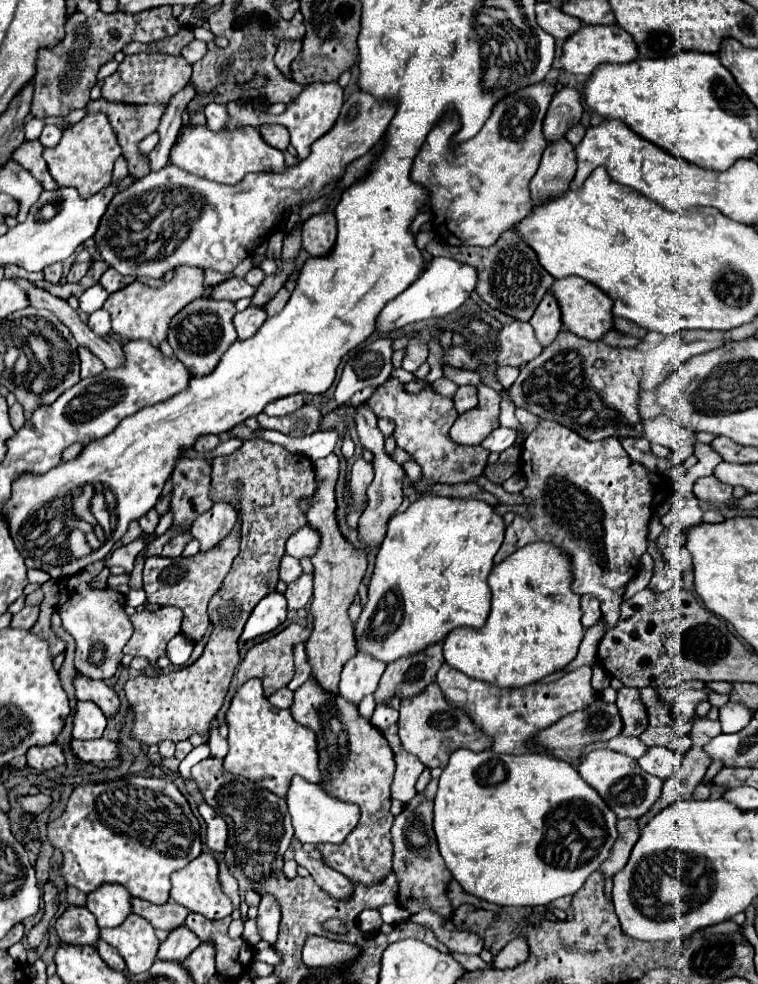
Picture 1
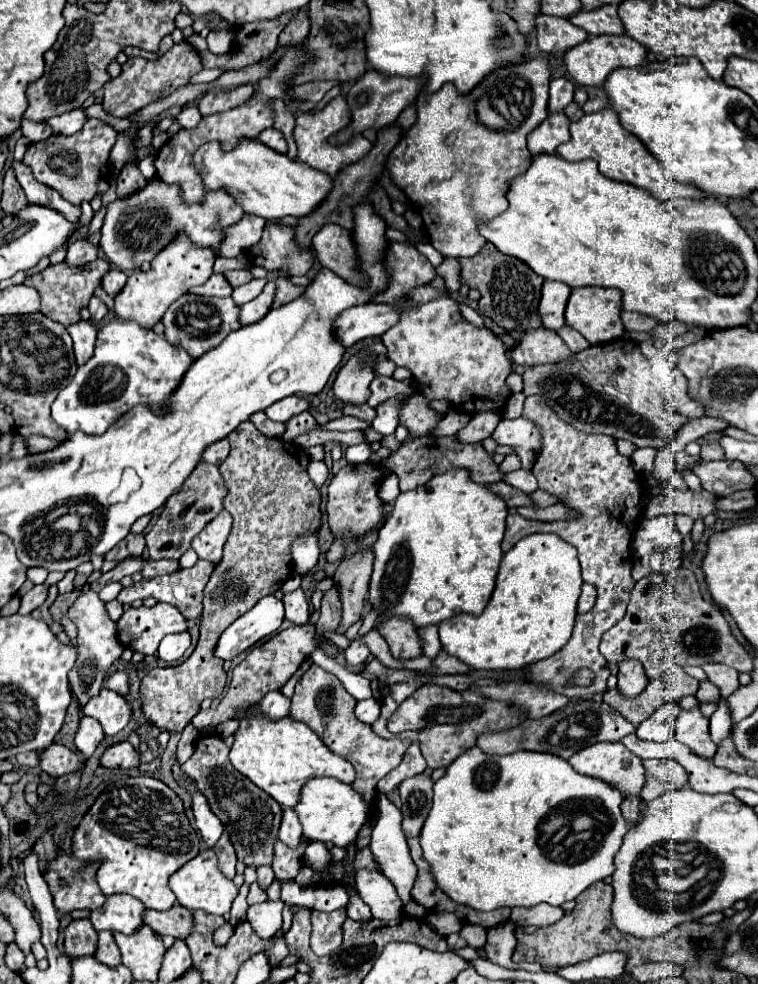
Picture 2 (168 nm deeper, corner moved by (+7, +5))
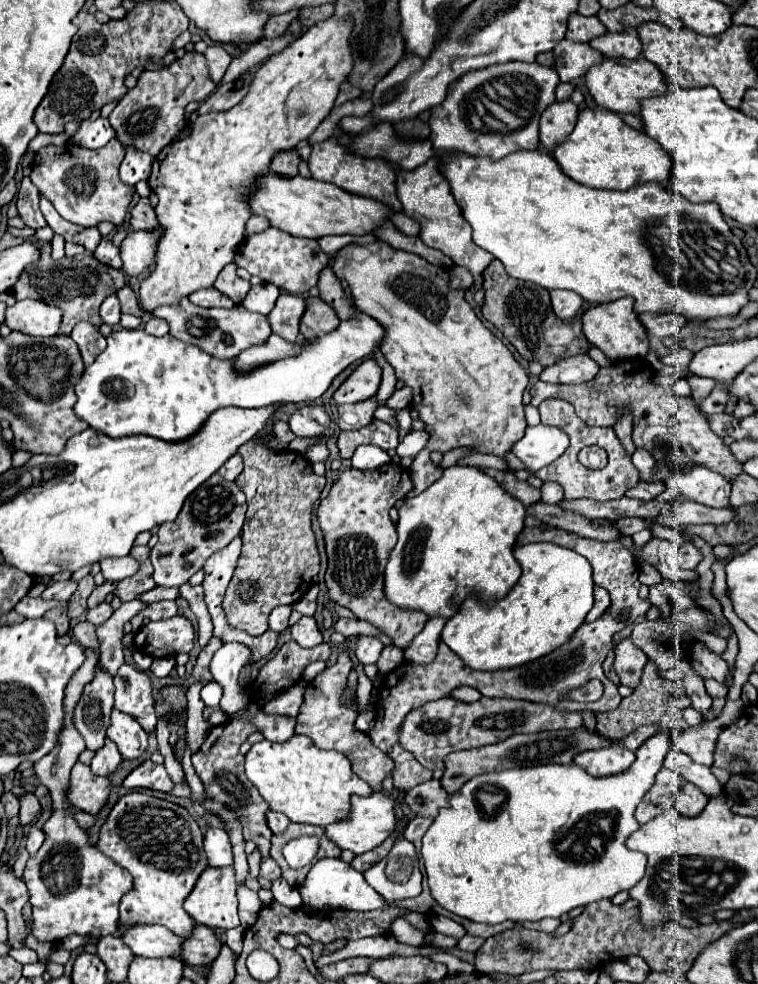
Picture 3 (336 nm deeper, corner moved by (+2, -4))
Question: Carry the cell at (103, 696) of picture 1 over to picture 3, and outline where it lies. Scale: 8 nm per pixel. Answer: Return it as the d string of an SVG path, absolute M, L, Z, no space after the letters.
M113 710L111 722L113 724L109 728L109 738L117 744L123 758L133 760L133 758L143 756L143 752L147 750L147 740L149 740L145 730L133 718L117 710Z

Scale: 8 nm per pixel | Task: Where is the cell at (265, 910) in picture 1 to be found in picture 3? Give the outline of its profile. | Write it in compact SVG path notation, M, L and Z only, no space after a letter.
M261 858L259 876L265 878L265 880L275 880L275 878L281 876L281 868L277 866L277 862L273 858Z

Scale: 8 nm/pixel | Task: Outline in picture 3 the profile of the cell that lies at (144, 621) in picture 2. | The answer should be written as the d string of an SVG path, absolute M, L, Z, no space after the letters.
M173 616L167 620L157 620L145 624L135 634L135 648L153 658L167 658L193 648L195 630L185 616Z

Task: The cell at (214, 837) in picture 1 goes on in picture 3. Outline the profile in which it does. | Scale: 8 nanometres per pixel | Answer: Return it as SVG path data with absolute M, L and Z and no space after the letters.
M209 828L203 836L203 848L209 858L209 866L213 866L213 868L233 866L229 836L223 828Z

